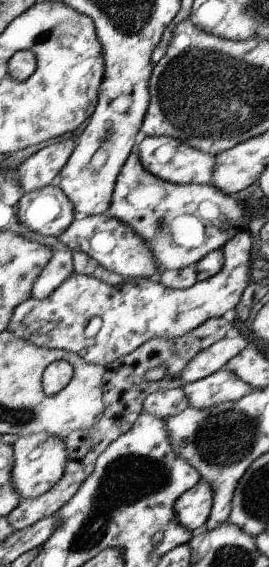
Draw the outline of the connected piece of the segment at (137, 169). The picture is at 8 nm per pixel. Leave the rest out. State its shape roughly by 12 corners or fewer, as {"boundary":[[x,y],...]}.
{"boundary":[[137,147],[107,213],[160,274],[197,265],[252,221],[217,186],[151,174]]}

